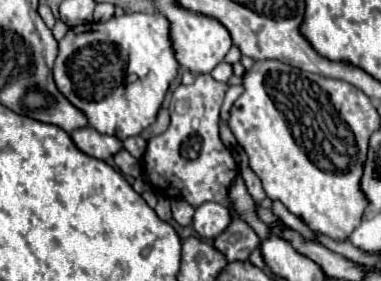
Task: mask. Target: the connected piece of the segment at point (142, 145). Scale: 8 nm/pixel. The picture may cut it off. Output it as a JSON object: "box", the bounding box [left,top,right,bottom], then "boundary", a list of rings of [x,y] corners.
{"box":[124,136,146,158],"boundary":[[[132,136],[132,138],[126,138],[124,140],[124,148],[134,156],[134,158],[142,158],[144,150],[146,150],[146,140],[142,136]]]}

